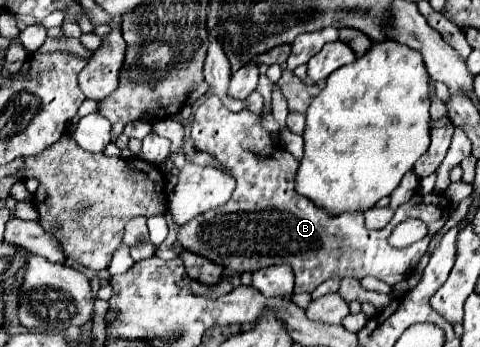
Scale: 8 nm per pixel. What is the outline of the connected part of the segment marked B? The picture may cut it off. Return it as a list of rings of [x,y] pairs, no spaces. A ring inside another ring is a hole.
[[[209,95],[193,111],[191,139],[199,151],[217,157],[219,163],[231,169],[237,187],[225,205],[181,225],[181,245],[235,273],[287,263],[295,273],[295,293],[311,293],[333,275],[357,279],[373,275],[389,285],[407,279],[425,255],[431,237],[447,223],[453,211],[451,201],[443,193],[431,191],[427,195],[415,193],[383,229],[367,229],[361,211],[329,215],[295,191],[299,161],[279,141],[269,139],[269,131],[261,129],[259,117],[249,111],[233,113],[215,95]],[[409,217],[425,221],[429,229],[425,239],[405,249],[391,247],[387,243],[389,233]]]

